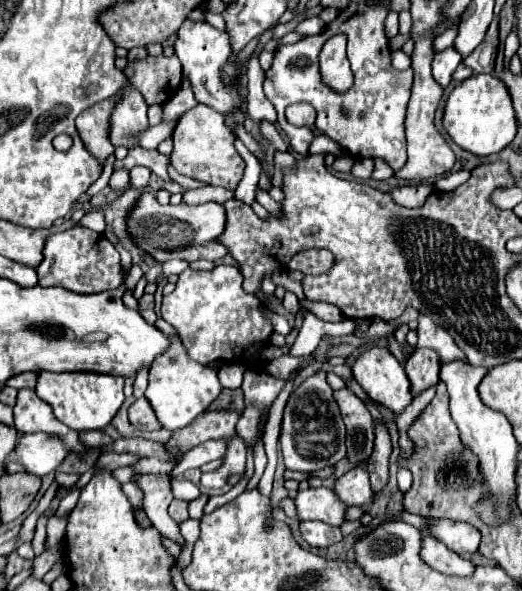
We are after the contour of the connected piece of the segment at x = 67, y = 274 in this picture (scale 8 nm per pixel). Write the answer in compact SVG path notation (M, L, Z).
M82 225L48 235L44 243L44 257L48 263L42 261L42 265L38 265L38 283L42 287L56 285L76 293L100 293L106 289L116 289L122 283L120 255L116 247L106 239L106 235Z

